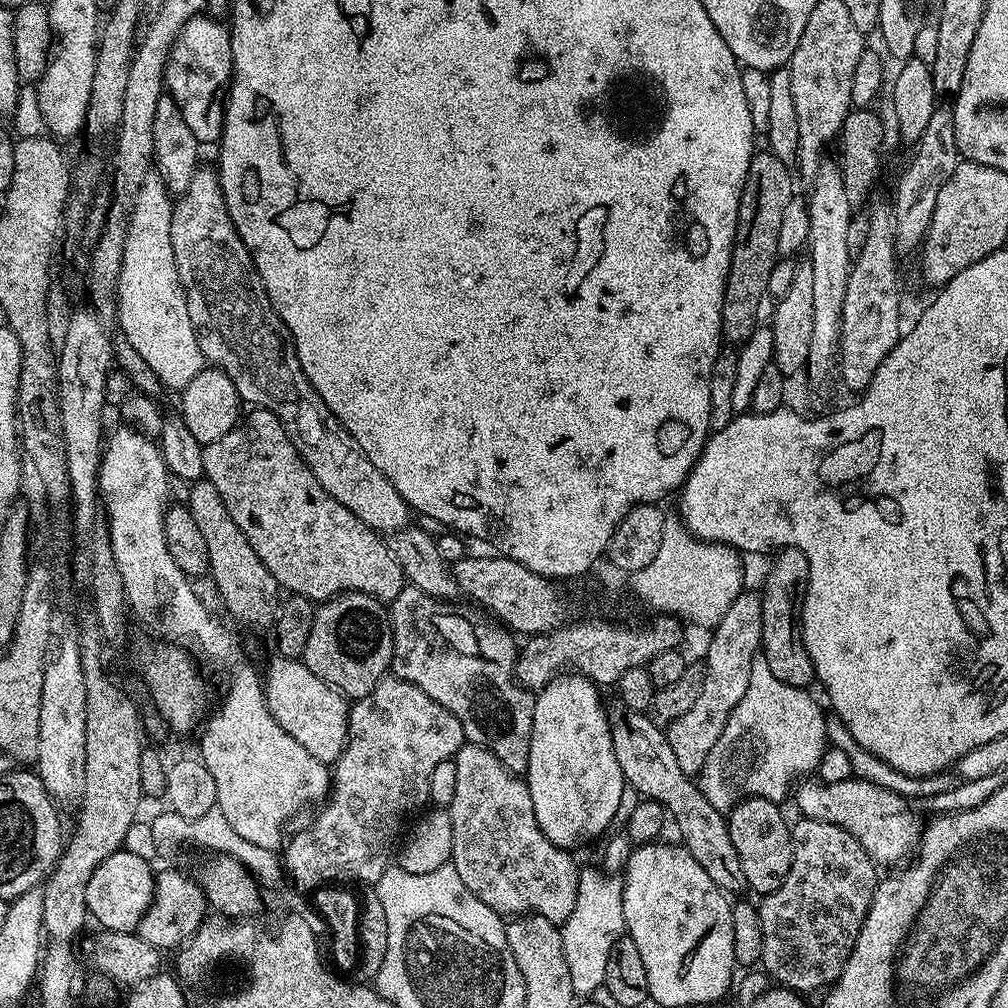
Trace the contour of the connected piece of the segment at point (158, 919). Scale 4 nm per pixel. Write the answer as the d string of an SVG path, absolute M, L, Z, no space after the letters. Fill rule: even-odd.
M168 868L165 872L160 870L156 872L154 898L146 914L142 914L138 935L155 948L176 950L188 943L189 938L198 930L198 926L202 926L202 922L209 915L208 899L195 875L187 876L176 868Z

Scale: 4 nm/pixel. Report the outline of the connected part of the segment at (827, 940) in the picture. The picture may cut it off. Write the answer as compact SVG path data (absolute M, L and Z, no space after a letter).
M800 818L791 825L792 861L786 882L759 901L763 971L777 985L809 994L836 983L856 945L878 883L877 865L842 826Z

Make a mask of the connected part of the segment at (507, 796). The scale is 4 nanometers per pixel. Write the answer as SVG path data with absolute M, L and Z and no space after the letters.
M466 742L456 752L453 760L457 773L457 789L454 790L454 799L448 806L452 830L450 863L455 866L459 878L469 887L471 893L474 894L476 898L480 898L482 902L486 903L486 905L490 906L501 916L531 914L544 916L554 925L563 925L563 923L572 916L572 908L574 908L574 902L577 900L577 882L579 880L580 868L576 866L571 857L573 855L567 849L558 847L542 834L541 827L538 826L537 819L534 818L534 806L530 799L527 783L519 775L507 771L498 757L489 751L488 748L484 748L480 744L470 744Z

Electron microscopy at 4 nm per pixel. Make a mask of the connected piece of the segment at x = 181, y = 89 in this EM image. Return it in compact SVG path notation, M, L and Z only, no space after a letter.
M208 14L196 16L176 35L172 53L164 67L164 87L178 104L178 119L188 127L195 143L219 145L224 134L224 106L228 98L228 90L232 87L232 33L227 23L219 24L220 20Z

